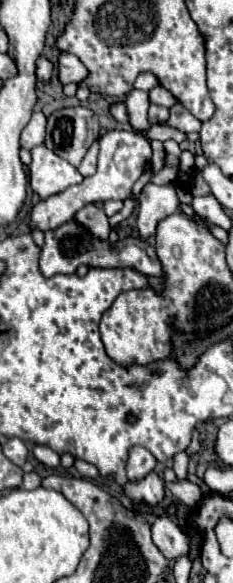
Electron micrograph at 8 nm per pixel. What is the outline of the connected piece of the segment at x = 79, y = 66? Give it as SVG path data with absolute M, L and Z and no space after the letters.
M63 53L63 55L59 57L57 77L59 77L59 83L61 83L61 85L79 83L79 81L85 79L85 75L87 75L87 69L83 67L83 63L81 63L75 55Z

